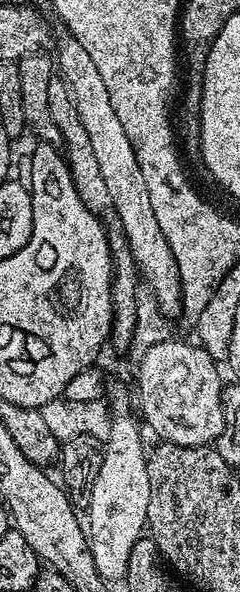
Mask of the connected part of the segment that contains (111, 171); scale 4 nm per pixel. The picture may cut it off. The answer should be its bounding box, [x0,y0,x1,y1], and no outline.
[56,32,183,316]

